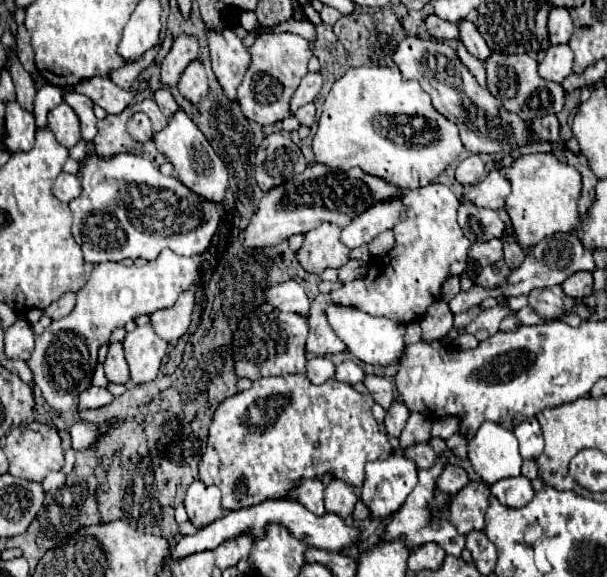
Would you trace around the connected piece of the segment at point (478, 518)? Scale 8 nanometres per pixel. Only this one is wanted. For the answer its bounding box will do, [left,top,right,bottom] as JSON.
[448,482,490,534]

